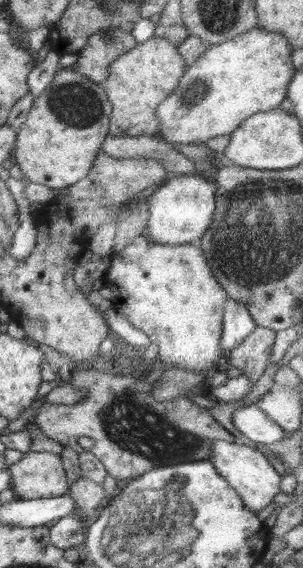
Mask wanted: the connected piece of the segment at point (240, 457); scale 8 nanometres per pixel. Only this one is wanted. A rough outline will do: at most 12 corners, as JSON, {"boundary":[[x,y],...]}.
{"boundary":[[215,440],[208,460],[254,514],[281,475],[253,447]]}

